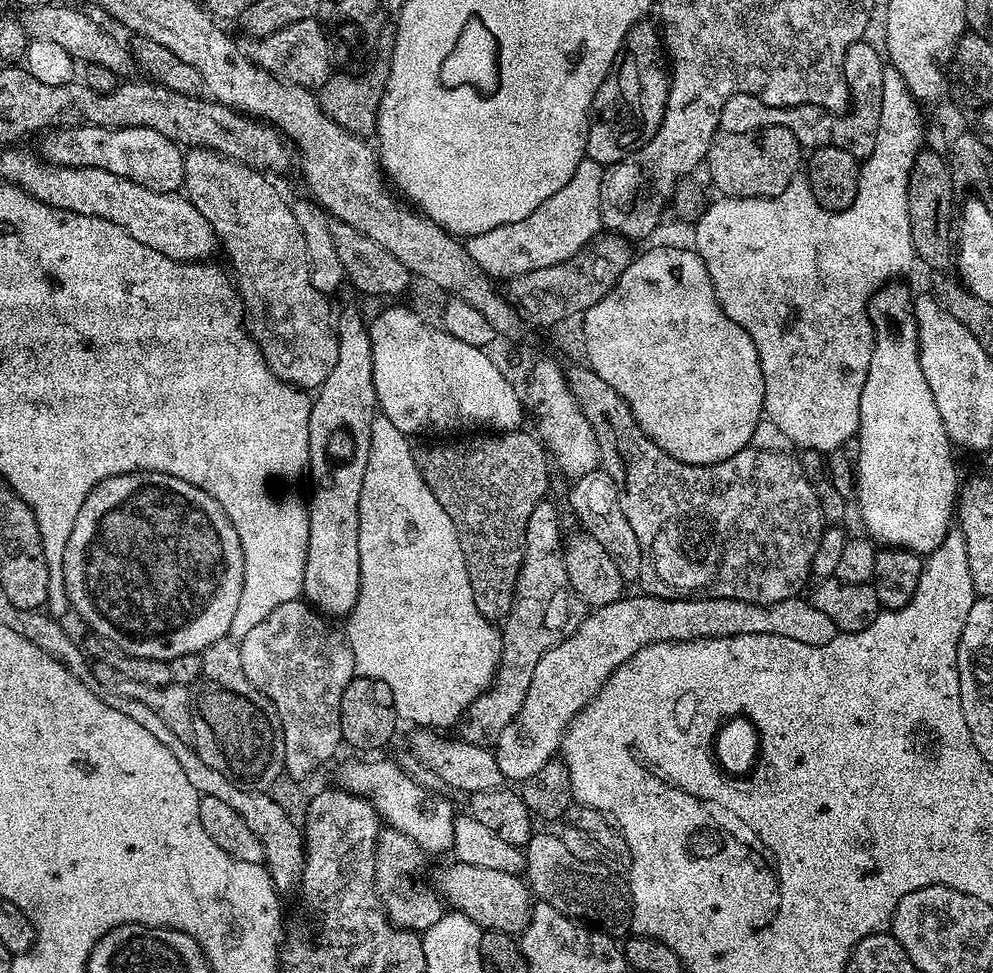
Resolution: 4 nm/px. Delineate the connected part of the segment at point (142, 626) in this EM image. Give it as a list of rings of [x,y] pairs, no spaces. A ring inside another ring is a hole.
[[[131,472],[130,474],[111,476],[102,482],[98,482],[98,486],[94,486],[90,490],[90,494],[86,494],[86,502],[82,502],[82,510],[78,510],[78,518],[74,518],[74,530],[70,530],[70,542],[66,542],[64,577],[66,578],[66,594],[72,603],[71,611],[73,613],[77,612],[92,627],[91,631],[99,636],[101,640],[107,642],[111,647],[120,648],[128,656],[158,658],[159,660],[170,661],[182,654],[190,654],[191,652],[203,653],[205,648],[208,648],[214,642],[225,639],[231,633],[230,622],[234,622],[234,613],[238,610],[238,598],[242,598],[242,582],[244,581],[244,551],[242,550],[242,542],[238,542],[238,530],[234,530],[230,518],[226,518],[223,515],[222,506],[218,506],[218,502],[214,502],[214,498],[210,498],[210,494],[206,494],[206,490],[194,486],[188,480],[174,478],[170,474],[162,474],[161,472]]]

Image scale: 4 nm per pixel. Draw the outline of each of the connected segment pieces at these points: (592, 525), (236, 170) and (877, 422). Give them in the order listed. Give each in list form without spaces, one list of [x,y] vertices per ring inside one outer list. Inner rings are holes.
[[[599,467],[590,474],[575,477],[571,484],[568,504],[576,511],[577,518],[584,523],[583,531],[602,542],[602,546],[606,546],[606,554],[614,558],[618,565],[618,574],[622,574],[626,582],[639,581],[642,550],[638,546],[638,538],[634,538],[634,530],[630,530],[630,522],[626,522],[626,514],[622,514],[622,502],[618,502],[618,486],[614,486],[614,478],[610,478],[610,474],[603,467]]]
[[[188,148],[184,152],[184,187],[188,201],[196,205],[198,214],[216,231],[219,247],[224,248],[232,263],[234,286],[244,303],[247,327],[262,350],[264,360],[279,380],[301,390],[316,390],[326,382],[334,362],[338,362],[338,338],[334,312],[328,309],[329,297],[314,286],[308,268],[306,242],[292,213],[292,205],[276,193],[269,177],[255,168],[248,168],[229,156],[220,156],[207,148]]]
[[[904,282],[885,283],[872,298],[870,315],[876,337],[870,370],[862,390],[858,433],[860,453],[856,459],[854,503],[860,507],[860,520],[869,532],[865,533],[877,545],[927,554],[944,541],[953,527],[962,476],[956,473],[956,464],[952,461],[954,445],[946,434],[946,426],[942,426],[942,414],[938,414],[934,394],[930,394],[930,386],[926,386],[926,374],[922,374],[913,293],[908,293]]]

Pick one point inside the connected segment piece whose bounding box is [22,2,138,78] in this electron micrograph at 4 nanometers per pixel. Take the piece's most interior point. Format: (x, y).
(84, 41)

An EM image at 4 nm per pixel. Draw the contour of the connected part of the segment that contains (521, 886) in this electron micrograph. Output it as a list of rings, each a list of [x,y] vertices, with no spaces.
[[[452,862],[440,876],[438,891],[449,909],[469,916],[482,930],[519,934],[532,917],[534,897],[527,883],[510,872]]]

